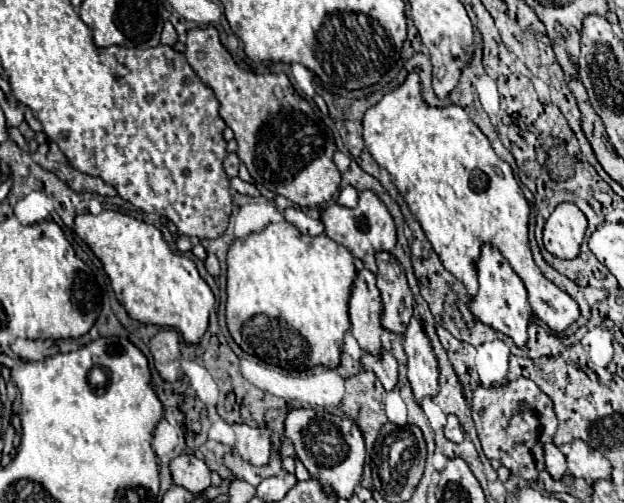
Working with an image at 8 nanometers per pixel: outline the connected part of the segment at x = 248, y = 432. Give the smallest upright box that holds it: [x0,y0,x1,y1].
[234,426,270,466]

